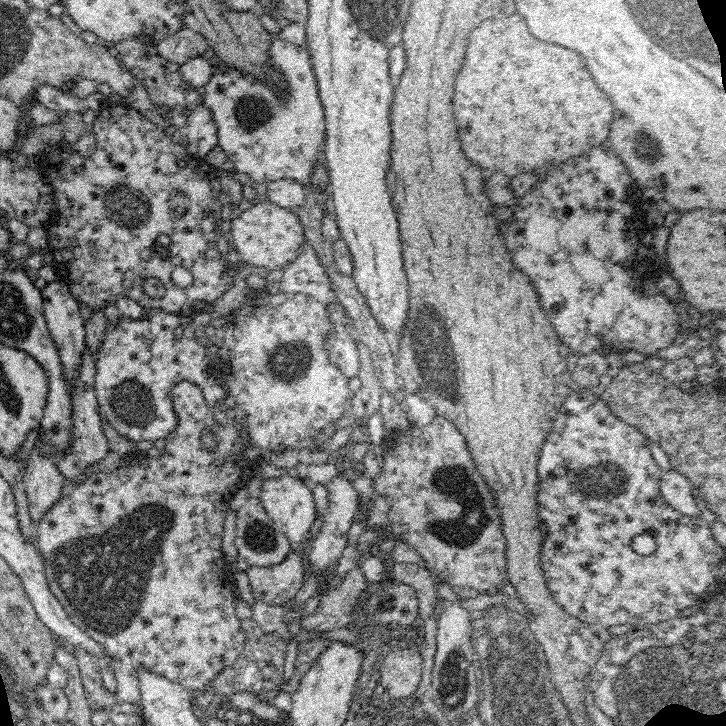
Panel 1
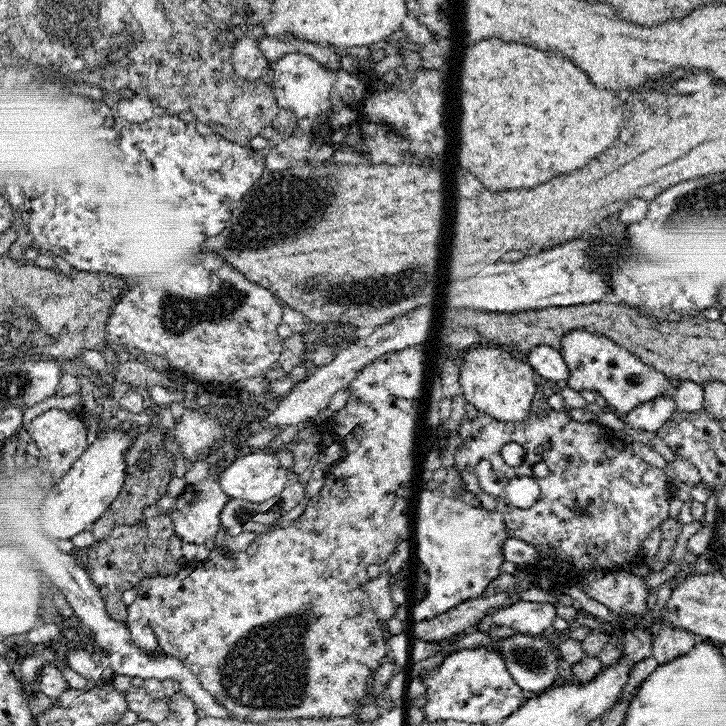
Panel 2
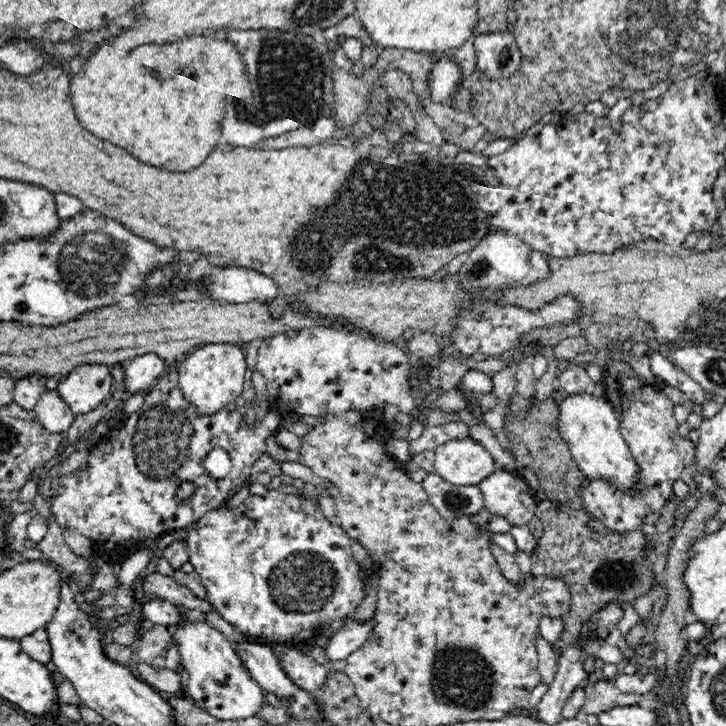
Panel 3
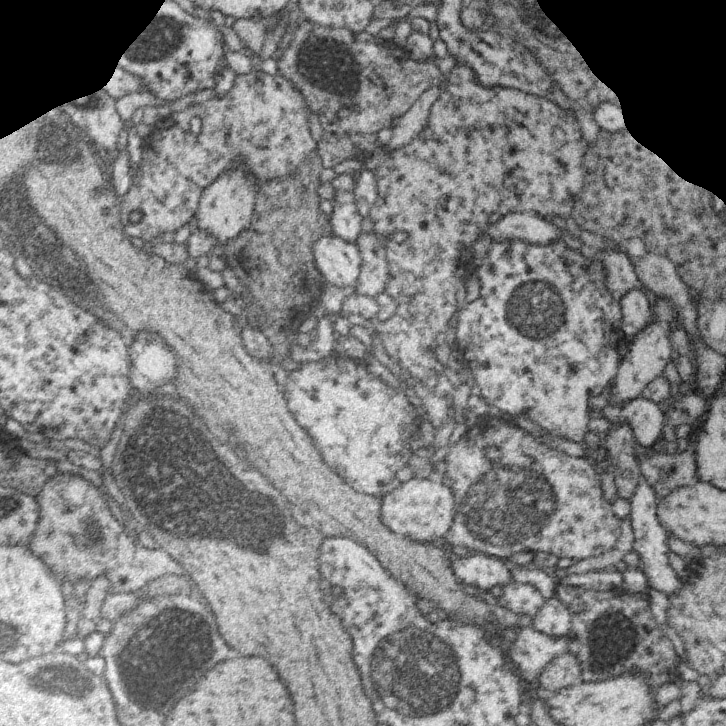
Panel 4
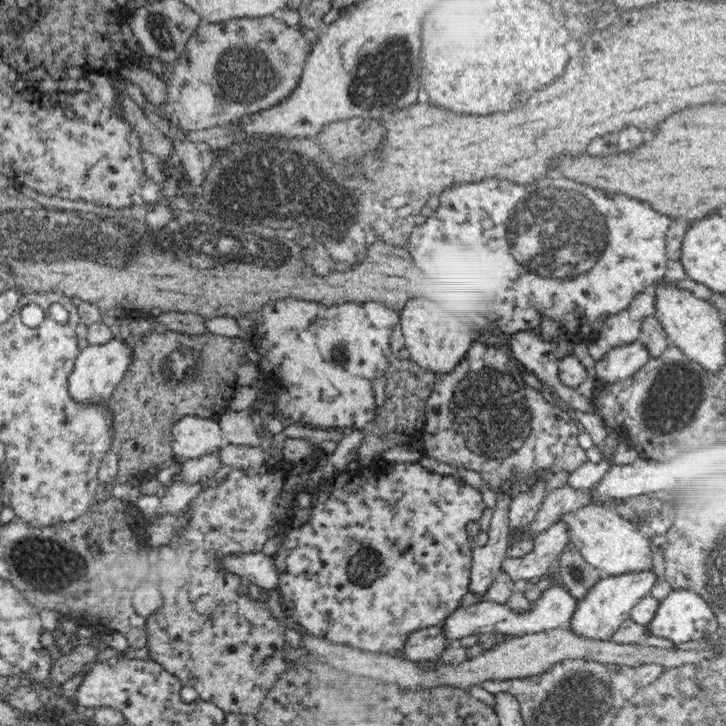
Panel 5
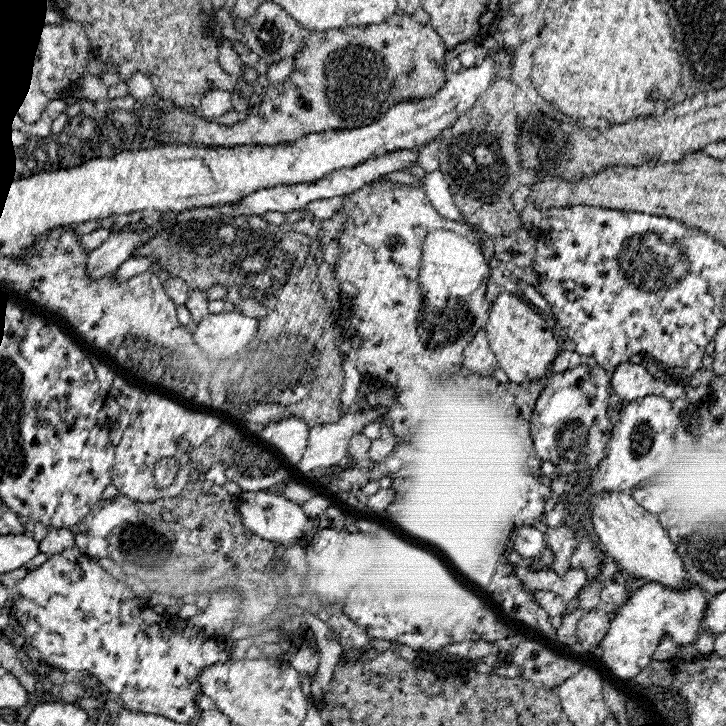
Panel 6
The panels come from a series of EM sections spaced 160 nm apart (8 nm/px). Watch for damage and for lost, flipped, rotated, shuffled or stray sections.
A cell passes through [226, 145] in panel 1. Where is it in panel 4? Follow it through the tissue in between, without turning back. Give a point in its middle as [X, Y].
[522, 599]

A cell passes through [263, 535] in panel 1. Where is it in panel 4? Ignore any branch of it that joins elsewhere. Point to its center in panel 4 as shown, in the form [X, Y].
[371, 281]

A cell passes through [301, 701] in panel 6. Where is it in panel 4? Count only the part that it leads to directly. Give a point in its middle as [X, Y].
[496, 61]

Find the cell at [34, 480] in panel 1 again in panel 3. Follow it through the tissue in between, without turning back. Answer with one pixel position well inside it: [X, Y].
[302, 671]

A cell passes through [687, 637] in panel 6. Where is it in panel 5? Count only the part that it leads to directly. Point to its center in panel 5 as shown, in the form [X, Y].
[552, 611]

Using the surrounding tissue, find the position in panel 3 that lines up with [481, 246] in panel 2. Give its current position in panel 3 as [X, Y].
[197, 233]

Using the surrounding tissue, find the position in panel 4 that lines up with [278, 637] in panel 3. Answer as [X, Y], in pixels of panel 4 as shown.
[590, 295]

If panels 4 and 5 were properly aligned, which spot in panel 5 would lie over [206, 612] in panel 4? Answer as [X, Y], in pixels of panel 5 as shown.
[377, 113]

